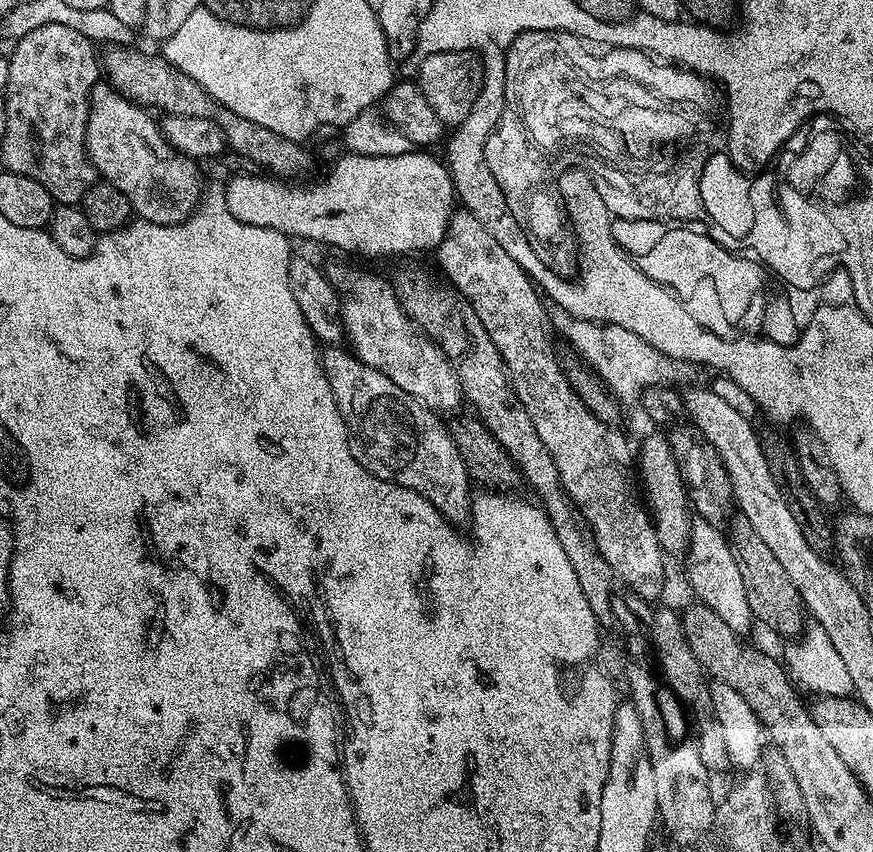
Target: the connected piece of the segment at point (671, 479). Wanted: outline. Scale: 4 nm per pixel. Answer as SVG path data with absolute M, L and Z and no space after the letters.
M652 434L646 437L636 458L638 474L644 491L644 496L656 526L661 548L667 553L683 553L687 549L689 530L691 528L692 514L690 514L690 496L684 480L680 476L677 463L674 462L673 452L670 450L665 435Z

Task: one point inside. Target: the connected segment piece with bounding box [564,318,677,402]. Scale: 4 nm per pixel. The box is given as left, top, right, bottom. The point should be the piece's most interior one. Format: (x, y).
(626, 364)

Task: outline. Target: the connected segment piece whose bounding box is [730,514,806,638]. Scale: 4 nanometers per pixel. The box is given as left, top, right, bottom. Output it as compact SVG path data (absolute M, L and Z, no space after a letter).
M741 514L734 516L730 540L734 545L736 559L740 562L740 573L744 584L748 587L748 601L755 619L765 620L774 631L790 636L786 638L799 637L806 628L806 625L804 626L804 616L806 620L804 601L801 600L796 587L790 582L790 578L786 578L786 570L782 570L778 558L774 558L770 546L766 546L766 542L762 542L762 538L756 533L754 526Z

